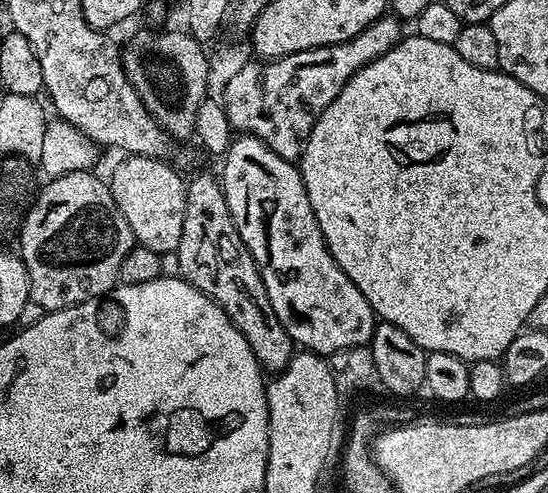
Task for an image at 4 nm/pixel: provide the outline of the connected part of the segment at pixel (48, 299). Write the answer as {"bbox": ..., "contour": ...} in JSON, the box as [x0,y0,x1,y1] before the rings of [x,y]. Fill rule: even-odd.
{"bbox":[20,170,136,312],"contour":[[[66,170],[63,176],[50,180],[42,188],[38,197],[33,197],[22,217],[20,255],[30,279],[30,298],[46,312],[70,308],[73,304],[83,304],[86,300],[96,300],[113,290],[119,283],[118,267],[136,241],[124,214],[116,206],[110,193],[110,185],[105,179],[90,172]]]}

